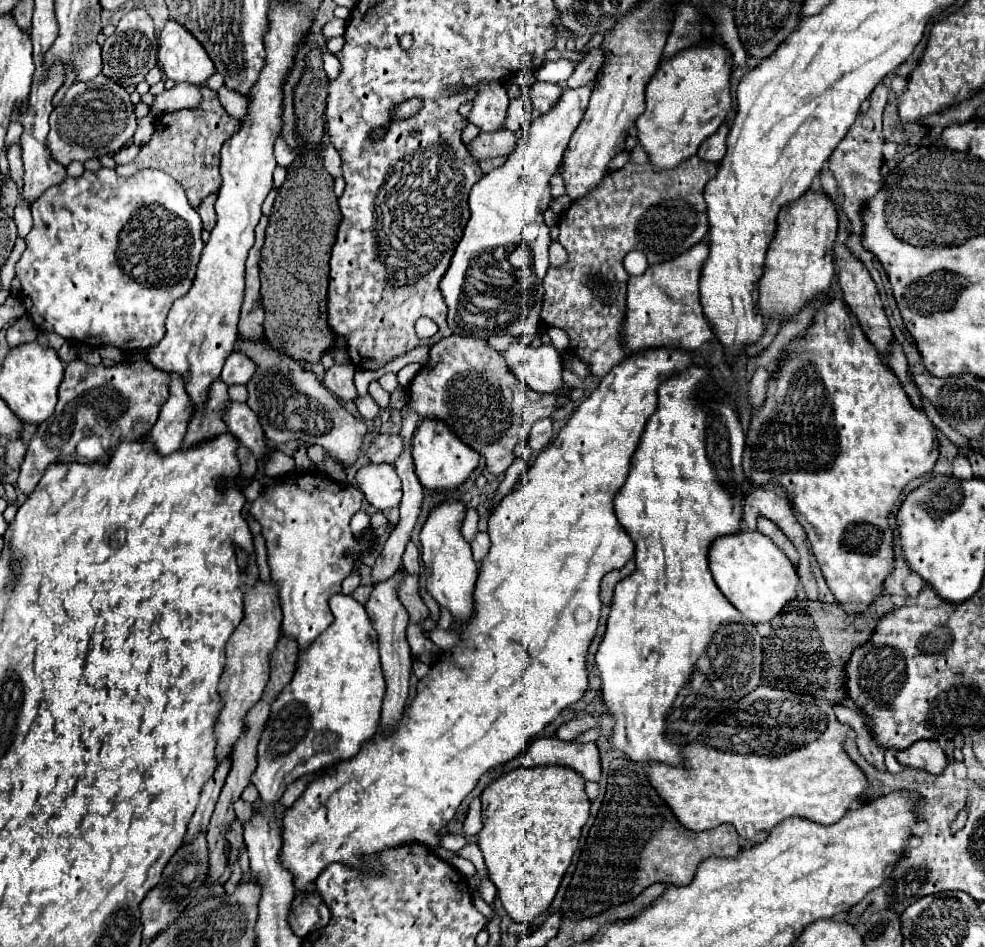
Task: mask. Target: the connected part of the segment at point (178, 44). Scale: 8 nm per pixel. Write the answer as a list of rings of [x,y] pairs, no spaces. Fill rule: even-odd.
[[[169,19],[159,35],[159,55],[157,61],[165,75],[175,83],[203,85],[213,73],[213,61],[205,55],[205,49],[181,23]]]

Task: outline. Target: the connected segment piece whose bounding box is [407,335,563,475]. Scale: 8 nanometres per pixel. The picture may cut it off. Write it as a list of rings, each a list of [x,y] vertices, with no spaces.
[[[451,335],[447,339],[441,339],[441,343],[435,343],[429,351],[429,363],[421,367],[419,375],[409,385],[407,395],[407,407],[413,409],[419,419],[435,419],[443,421],[465,445],[475,449],[479,455],[485,457],[485,465],[493,475],[503,473],[513,463],[513,449],[519,443],[527,443],[531,427],[535,421],[551,417],[555,411],[555,401],[563,395],[543,395],[535,393],[527,383],[519,381],[517,375],[513,375],[499,351],[489,347],[483,339],[473,337],[459,337]]]

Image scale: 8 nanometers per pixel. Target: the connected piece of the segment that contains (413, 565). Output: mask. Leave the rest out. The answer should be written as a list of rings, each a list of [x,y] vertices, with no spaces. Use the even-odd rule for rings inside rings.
[[[411,540],[407,543],[405,552],[402,556],[402,565],[409,574],[419,575],[419,551],[417,546]]]

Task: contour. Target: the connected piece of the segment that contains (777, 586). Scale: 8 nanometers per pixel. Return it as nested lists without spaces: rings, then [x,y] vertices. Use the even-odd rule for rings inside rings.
[[[739,531],[713,541],[709,549],[709,569],[721,593],[751,623],[769,623],[783,611],[785,603],[797,599],[799,575],[785,553],[759,531]]]

